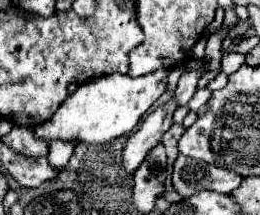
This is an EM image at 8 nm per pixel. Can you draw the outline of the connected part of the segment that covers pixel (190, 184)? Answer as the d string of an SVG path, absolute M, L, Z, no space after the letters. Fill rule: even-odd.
M178 155L172 171L172 185L182 197L190 197L192 193L214 189L218 193L232 193L240 185L242 177L230 173L228 169L218 169L204 161L194 161L192 157Z

